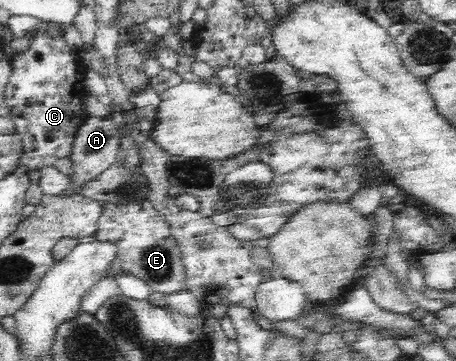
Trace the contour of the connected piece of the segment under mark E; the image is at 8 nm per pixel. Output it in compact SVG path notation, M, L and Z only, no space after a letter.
M151 201L143 204L127 204L127 206L106 203L102 207L97 226L95 240L112 243L116 248L115 258L105 276L115 279L123 272L127 272L146 282L152 291L159 292L161 295L188 290L185 281L186 268L182 259L184 254L173 239L169 223L162 213L155 209Z

